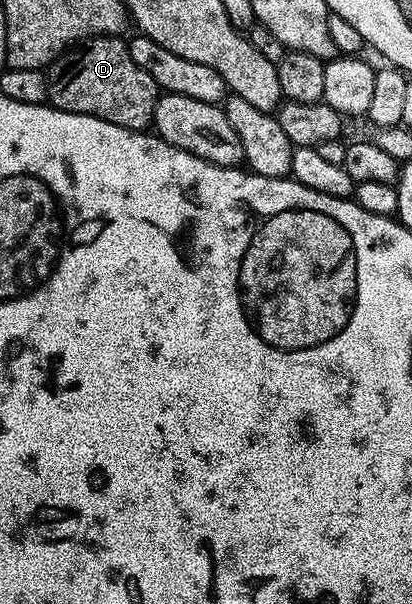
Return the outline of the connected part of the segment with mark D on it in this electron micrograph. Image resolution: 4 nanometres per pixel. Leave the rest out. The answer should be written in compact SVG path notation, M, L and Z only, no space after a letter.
M120 36L98 37L92 43L86 44L85 49L77 57L77 62L66 73L52 78L49 87L49 101L53 108L62 109L68 113L91 115L95 119L103 119L107 123L115 123L115 127L123 127L130 131L145 131L153 125L153 116L157 107L159 90L155 79L131 59L128 44Z

